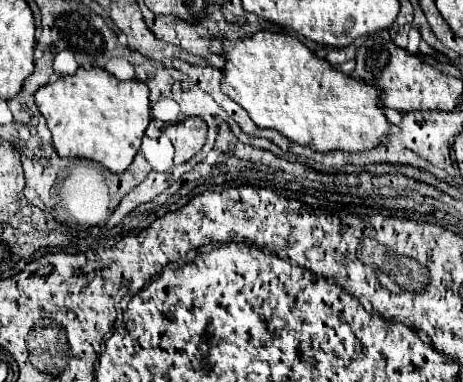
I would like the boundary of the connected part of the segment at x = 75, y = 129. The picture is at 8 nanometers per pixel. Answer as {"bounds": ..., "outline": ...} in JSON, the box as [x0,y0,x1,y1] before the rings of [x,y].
{"bounds":[34,67,150,173],"outline":[[[80,67],[76,75],[58,77],[54,83],[48,83],[34,93],[36,105],[52,131],[58,155],[92,159],[112,173],[126,171],[140,149],[144,131],[150,123],[148,95],[148,87],[142,81],[120,81],[100,67]]]}

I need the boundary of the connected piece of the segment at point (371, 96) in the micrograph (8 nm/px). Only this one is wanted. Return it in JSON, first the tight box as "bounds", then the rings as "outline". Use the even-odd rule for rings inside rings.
{"bounds":[220,31,390,153],"outline":[[[256,31],[256,33],[250,35],[250,37],[238,37],[236,41],[232,41],[232,39],[220,39],[220,43],[222,43],[222,53],[220,53],[220,55],[224,57],[220,89],[222,89],[222,93],[226,93],[232,101],[236,101],[236,103],[250,115],[250,119],[252,119],[258,127],[262,127],[262,129],[264,129],[264,127],[276,129],[276,131],[280,131],[284,137],[288,137],[290,141],[300,143],[300,145],[306,145],[306,147],[310,147],[310,149],[314,149],[314,151],[322,151],[322,153],[326,153],[326,151],[336,151],[336,149],[342,149],[342,151],[364,151],[364,149],[376,147],[376,145],[386,137],[386,133],[388,133],[388,129],[390,129],[390,123],[388,123],[388,119],[386,119],[384,113],[382,113],[380,91],[378,91],[376,87],[372,87],[372,85],[366,85],[366,83],[358,81],[356,77],[350,77],[350,75],[340,73],[340,71],[334,69],[326,59],[316,57],[316,55],[314,55],[304,43],[300,43],[296,37],[284,35],[284,33],[272,33],[272,31]]]}

